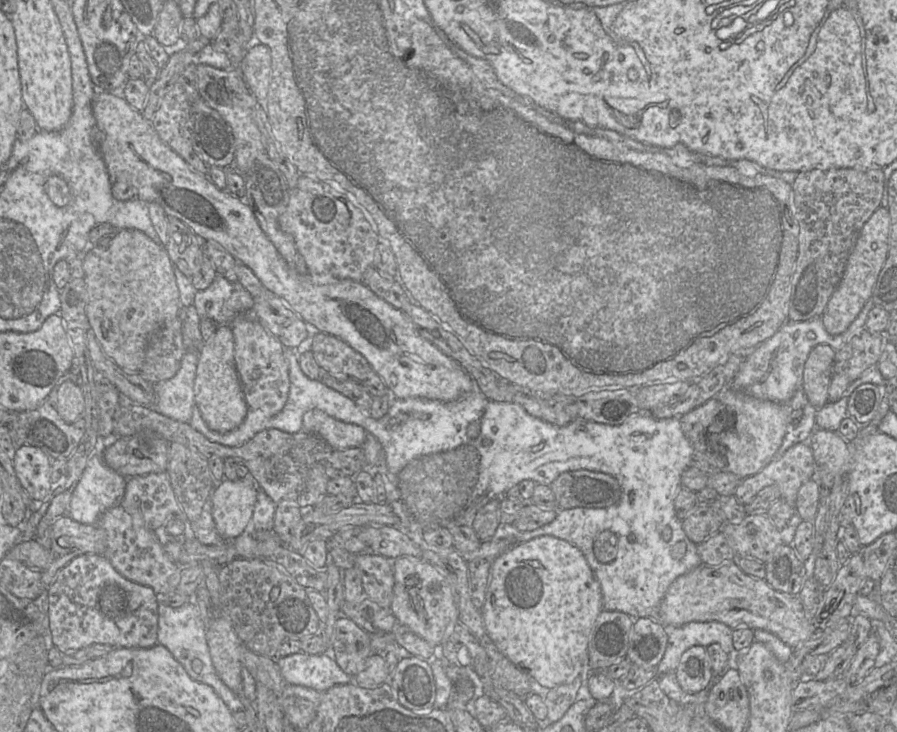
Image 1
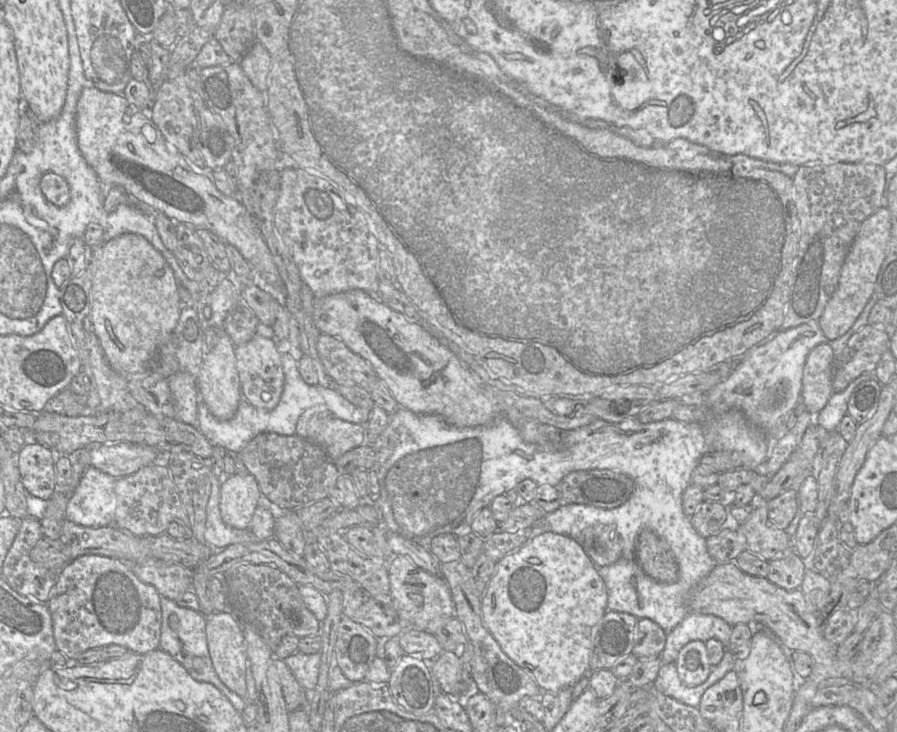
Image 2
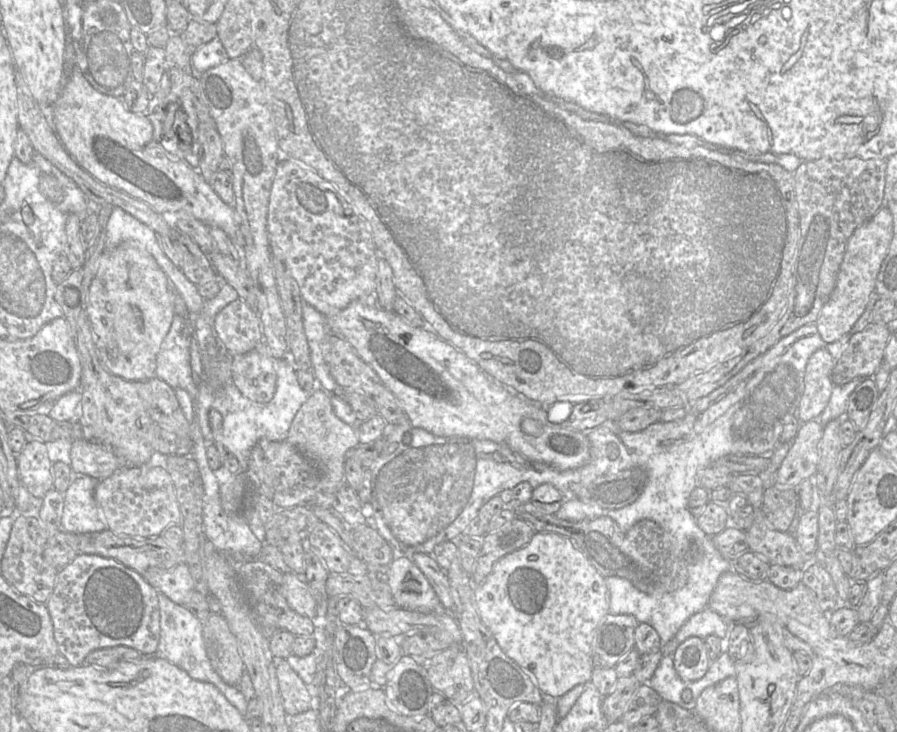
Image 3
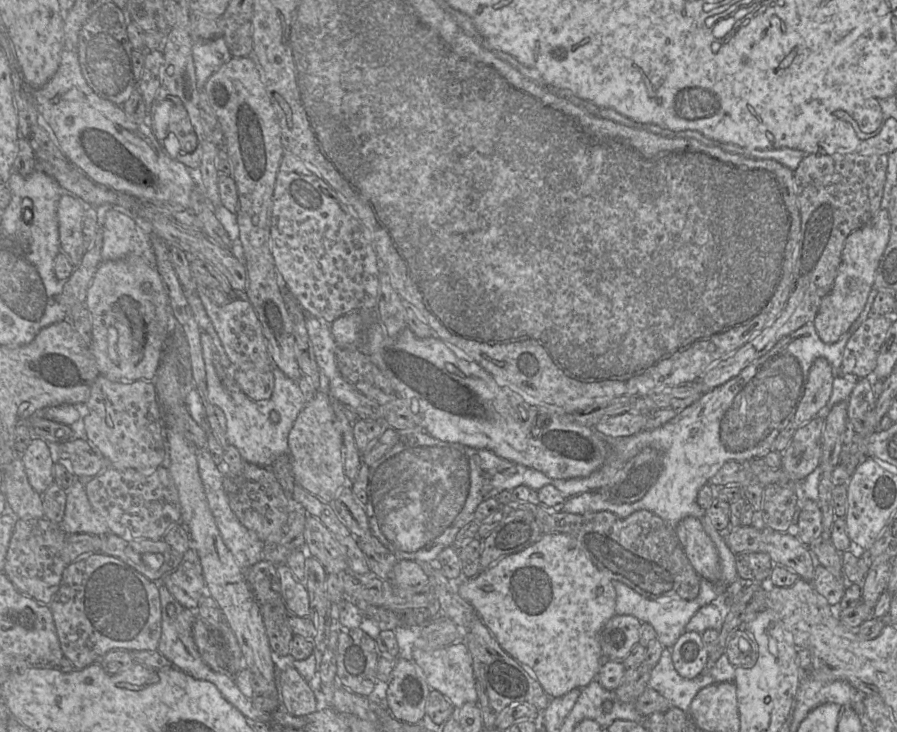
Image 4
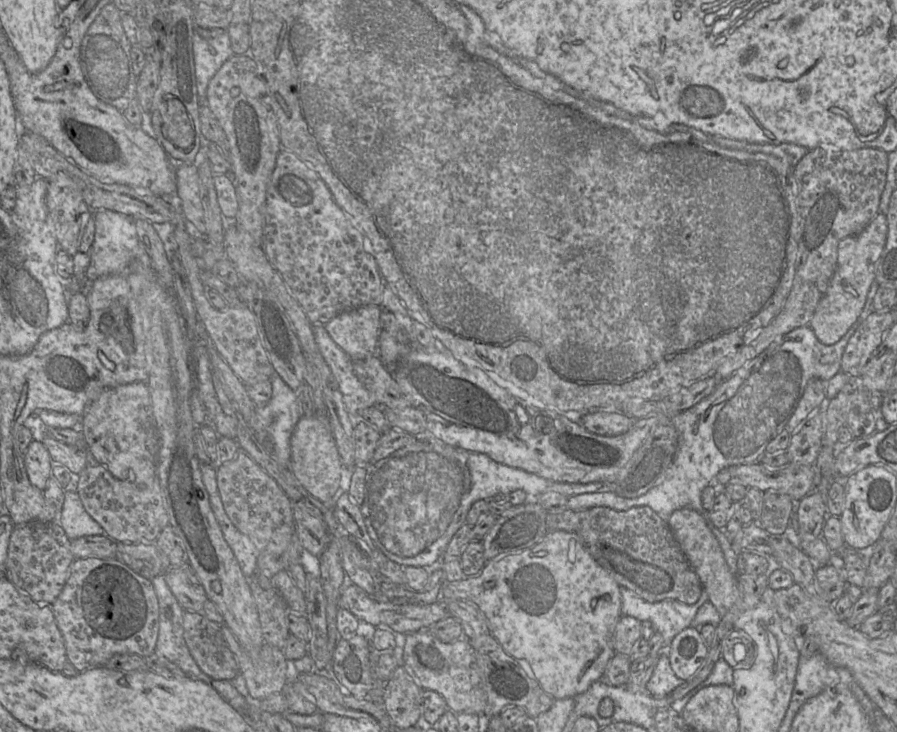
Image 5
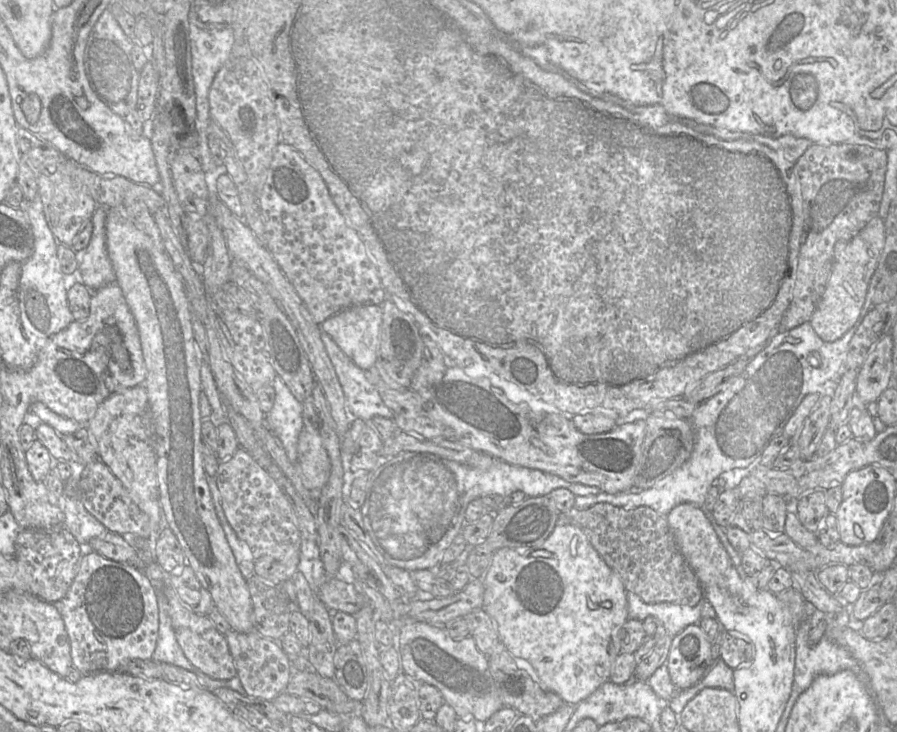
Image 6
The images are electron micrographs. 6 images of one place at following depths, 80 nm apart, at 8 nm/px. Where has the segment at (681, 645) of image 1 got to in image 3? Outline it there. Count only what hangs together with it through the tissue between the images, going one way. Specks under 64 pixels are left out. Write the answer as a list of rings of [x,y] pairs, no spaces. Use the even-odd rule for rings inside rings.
[[[709,607],[692,615],[678,630],[675,636],[663,644],[661,653],[673,656],[677,647],[689,637],[699,637],[704,640],[709,635],[726,639],[731,624]]]

